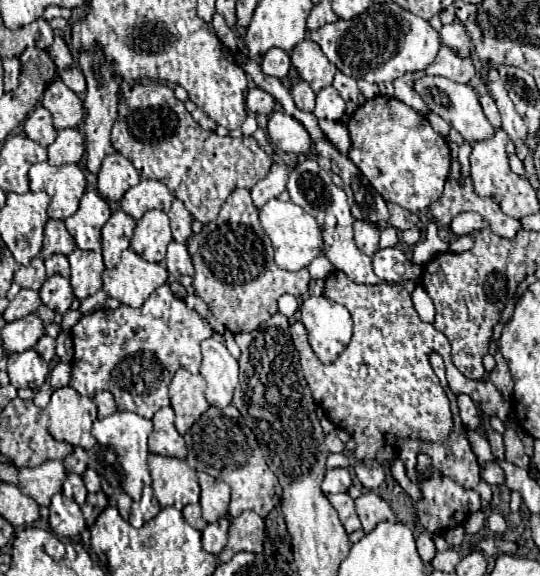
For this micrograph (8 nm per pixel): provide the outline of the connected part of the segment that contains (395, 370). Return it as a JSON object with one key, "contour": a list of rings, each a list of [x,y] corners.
{"contour":[[[334,271],[326,277],[326,289],[324,295],[340,305],[344,305],[354,321],[354,333],[350,343],[346,345],[346,349],[340,353],[340,357],[336,357],[336,361],[332,361],[332,365],[324,365],[316,353],[312,353],[312,347],[308,345],[308,331],[304,329],[302,323],[292,323],[290,325],[290,333],[292,333],[292,341],[294,347],[300,353],[300,363],[306,375],[306,381],[312,389],[312,397],[314,401],[324,407],[326,417],[336,425],[346,429],[354,441],[356,441],[356,459],[376,459],[382,465],[388,465],[396,455],[398,455],[398,445],[396,439],[398,437],[418,437],[424,441],[446,441],[450,429],[452,429],[452,415],[450,415],[450,405],[448,405],[448,397],[438,381],[438,377],[434,375],[430,363],[428,363],[428,355],[432,351],[440,353],[444,357],[444,361],[448,363],[448,383],[454,385],[454,393],[466,393],[470,395],[480,409],[486,415],[496,415],[504,421],[504,413],[510,413],[510,403],[504,401],[504,397],[500,395],[500,391],[494,387],[492,381],[472,381],[468,377],[464,377],[452,363],[450,359],[450,343],[448,339],[436,331],[432,325],[424,323],[418,313],[414,311],[410,293],[402,287],[402,285],[356,285],[354,281],[350,281],[348,277],[344,277],[344,273]]]}

